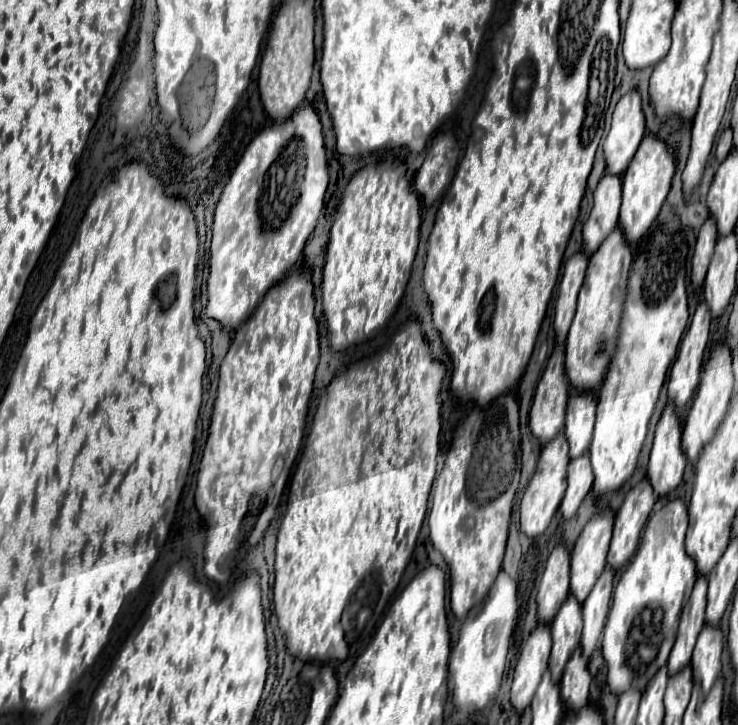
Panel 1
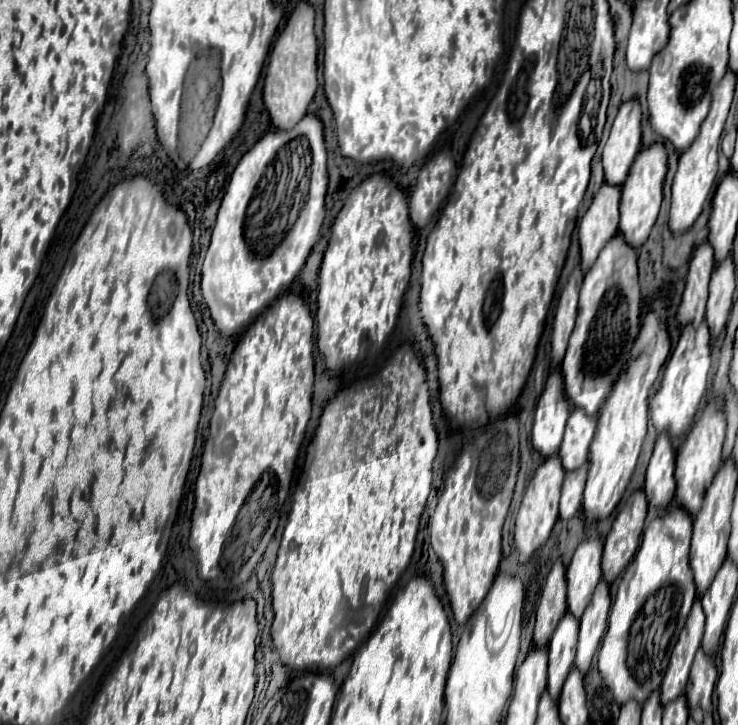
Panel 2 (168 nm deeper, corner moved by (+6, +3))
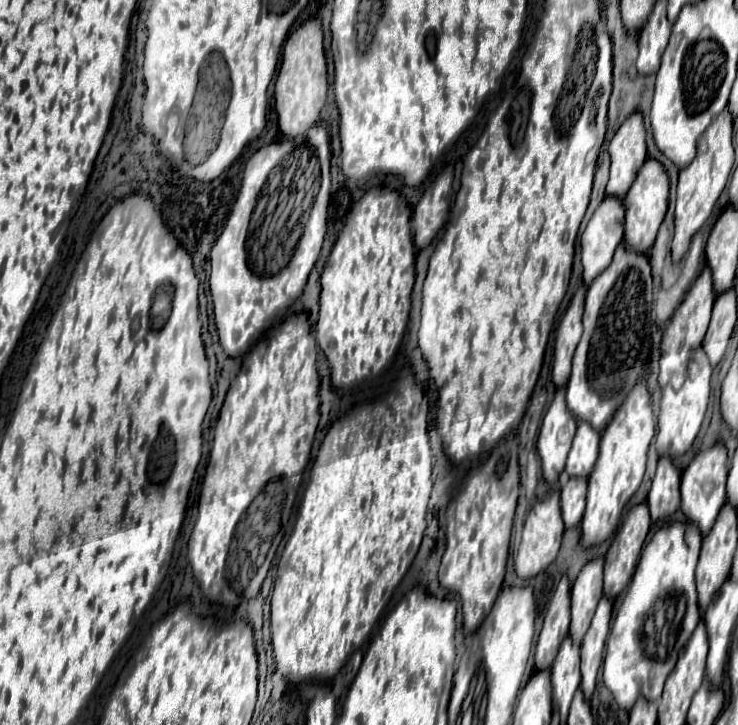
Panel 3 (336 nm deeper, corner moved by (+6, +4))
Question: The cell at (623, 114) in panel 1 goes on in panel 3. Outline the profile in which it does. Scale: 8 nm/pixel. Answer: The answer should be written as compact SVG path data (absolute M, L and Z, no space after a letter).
M634 112L626 118L626 122L618 128L610 142L610 180L606 186L606 194L614 198L624 198L630 190L640 166L646 162L646 132L642 114Z

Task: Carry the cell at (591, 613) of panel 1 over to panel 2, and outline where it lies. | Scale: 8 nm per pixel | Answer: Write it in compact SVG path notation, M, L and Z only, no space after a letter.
M602 579L592 595L592 603L588 603L584 615L580 617L580 637L578 637L578 653L574 665L582 673L588 671L592 657L600 645L600 639L606 631L608 611L610 611L610 593L608 593L608 583Z

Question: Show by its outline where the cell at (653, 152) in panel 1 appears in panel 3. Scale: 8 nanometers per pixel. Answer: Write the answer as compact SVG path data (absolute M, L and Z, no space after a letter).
M648 158L644 162L644 166L640 168L632 188L628 190L628 194L624 196L624 208L626 208L626 234L624 234L624 242L636 250L636 252L648 252L656 240L658 228L666 216L668 210L668 192L670 192L670 182L668 176L664 172L664 166L658 160Z

